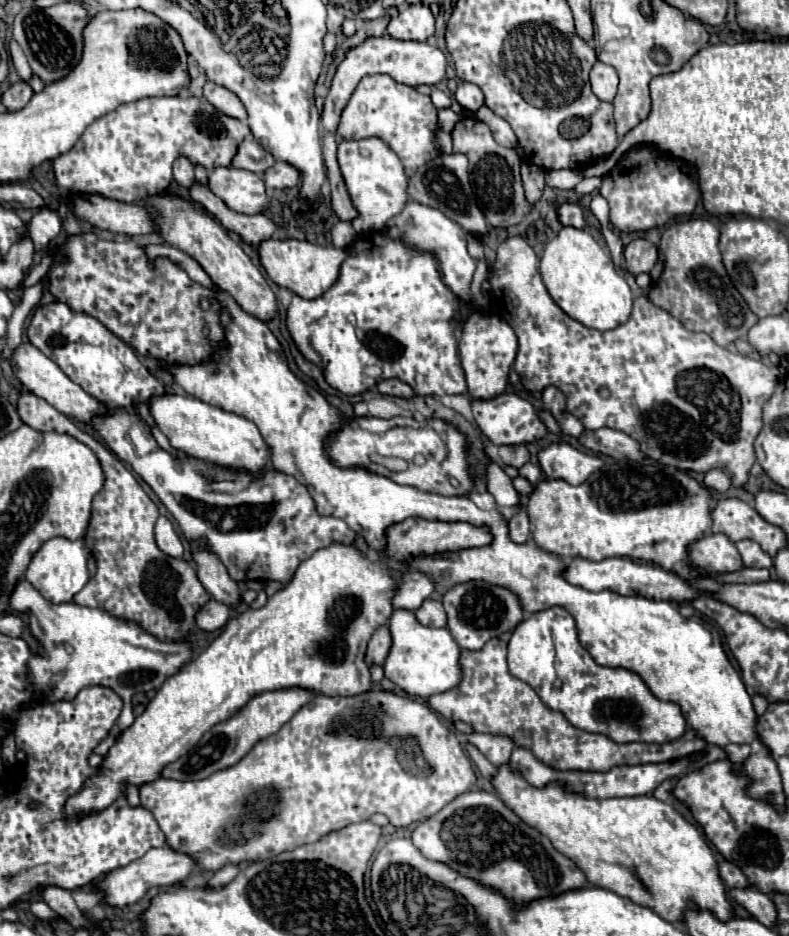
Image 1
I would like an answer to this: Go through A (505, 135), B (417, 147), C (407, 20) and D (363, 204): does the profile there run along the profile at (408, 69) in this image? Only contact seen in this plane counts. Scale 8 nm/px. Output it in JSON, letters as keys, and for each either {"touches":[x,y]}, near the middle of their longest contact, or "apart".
{"A":"apart","B":{"touches":[357,85]},"C":{"touches":[407,40]},"D":{"touches":[344,183]}}

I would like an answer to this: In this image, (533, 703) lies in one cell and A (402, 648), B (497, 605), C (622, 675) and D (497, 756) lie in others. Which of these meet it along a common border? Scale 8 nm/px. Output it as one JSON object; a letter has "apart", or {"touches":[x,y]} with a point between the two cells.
{"A":{"touches":[452,687]},"B":{"touches":[486,641]},"C":{"touches":[565,716]},"D":{"touches":[498,734]}}

